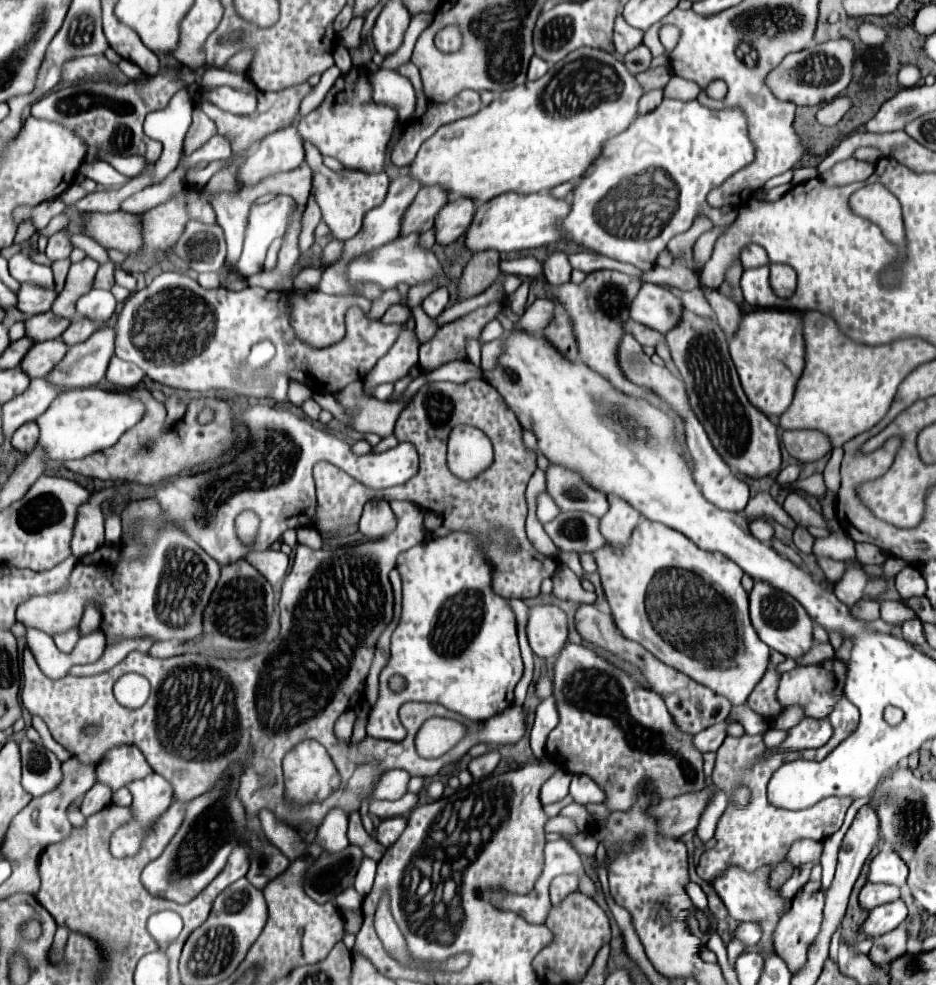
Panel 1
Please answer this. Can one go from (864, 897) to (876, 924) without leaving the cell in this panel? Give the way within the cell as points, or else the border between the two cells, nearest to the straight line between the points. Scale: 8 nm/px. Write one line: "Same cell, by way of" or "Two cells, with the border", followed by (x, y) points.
Two cells, with the border (870, 911), (873, 910), (873, 908), (876, 908), (877, 906), (882, 906), (888, 904), (889, 902), (894, 902), (895, 900), (900, 899)

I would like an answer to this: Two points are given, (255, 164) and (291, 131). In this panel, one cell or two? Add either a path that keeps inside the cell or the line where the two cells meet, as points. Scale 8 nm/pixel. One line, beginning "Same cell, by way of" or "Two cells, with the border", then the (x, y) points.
Same cell, by way of (265, 164)

